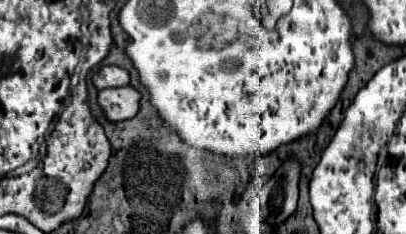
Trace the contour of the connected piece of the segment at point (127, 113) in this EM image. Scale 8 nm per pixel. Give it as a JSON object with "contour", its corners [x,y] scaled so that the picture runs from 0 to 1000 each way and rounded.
{"contour":[[[323,363],[254,380],[244,397],[244,449],[254,457],[264,509],[273,517],[303,517],[333,500],[342,474],[342,432],[347,432],[347,397]]]}

